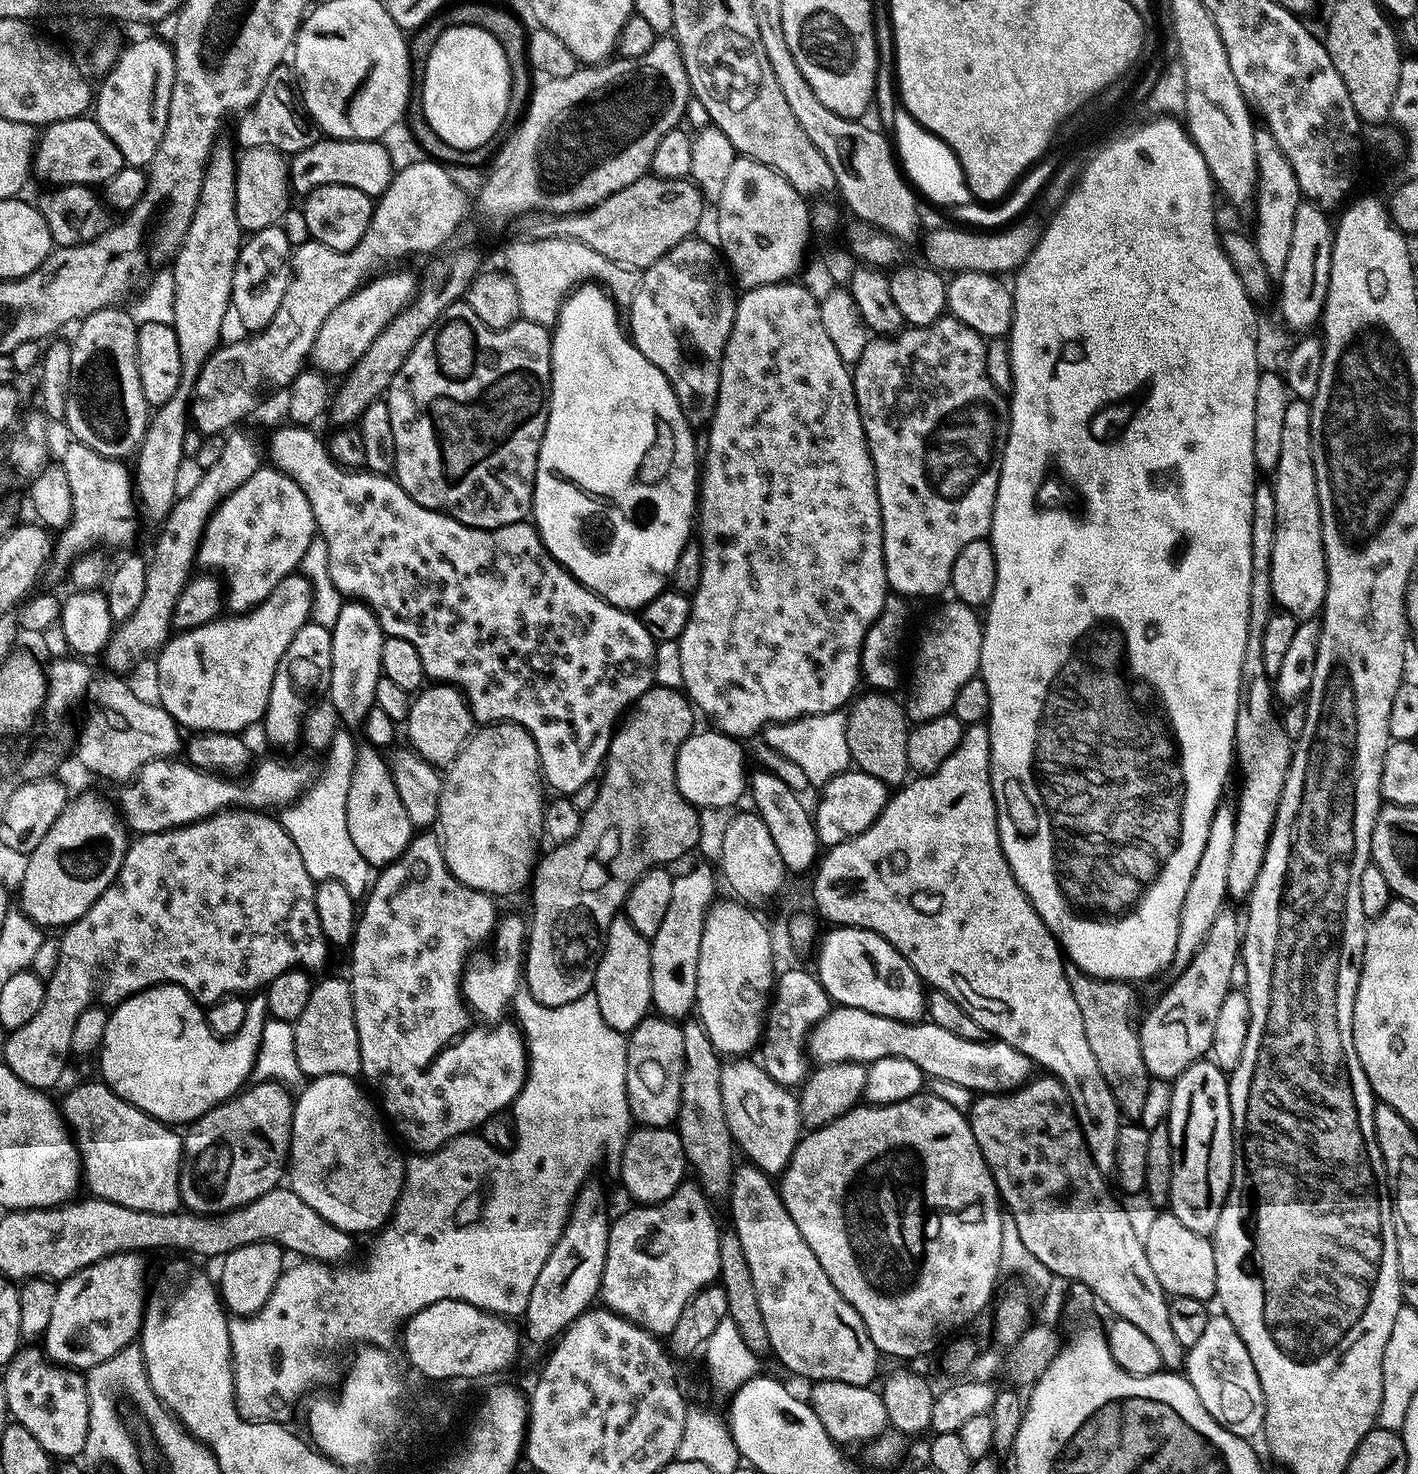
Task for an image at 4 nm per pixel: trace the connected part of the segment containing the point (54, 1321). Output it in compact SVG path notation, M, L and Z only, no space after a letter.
M115 1252L59 1281L50 1326L42 1337L50 1360L64 1368L87 1370L106 1362L139 1337L146 1303L144 1259L138 1252Z

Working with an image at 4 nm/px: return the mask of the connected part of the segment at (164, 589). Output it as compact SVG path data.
M232 430L224 436L225 446L218 462L211 468L199 473L200 481L177 499L166 519L162 522L160 537L156 540L156 549L147 559L146 590L142 590L142 602L138 602L138 610L130 614L130 618L123 621L113 631L112 638L102 653L102 660L109 664L111 671L116 674L128 674L146 659L155 657L160 649L168 643L173 635L172 615L174 606L178 606L178 594L188 585L194 575L198 561L196 555L204 537L206 526L214 514L214 510L250 474L254 474L262 467L262 444L255 440L248 432Z

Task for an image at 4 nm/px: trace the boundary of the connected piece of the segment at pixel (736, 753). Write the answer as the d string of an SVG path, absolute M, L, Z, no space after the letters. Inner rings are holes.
M715 730L708 732L693 731L686 738L686 742L678 750L676 759L676 785L682 794L698 810L704 808L726 808L731 809L732 804L740 800L740 795L746 792L746 772L744 776L744 752L740 749L741 741Z

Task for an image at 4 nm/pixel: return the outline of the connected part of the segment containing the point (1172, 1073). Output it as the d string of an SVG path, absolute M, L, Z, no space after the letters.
M1225 908L1214 918L1214 926L1210 926L1210 934L1206 934L1206 942L1202 942L1190 966L1179 972L1160 1001L1139 1021L1142 1058L1149 1077L1175 1081L1189 1066L1211 1053L1214 1022L1218 1022L1218 1010L1222 1010L1226 994L1233 991L1230 973L1241 956L1242 920Z

